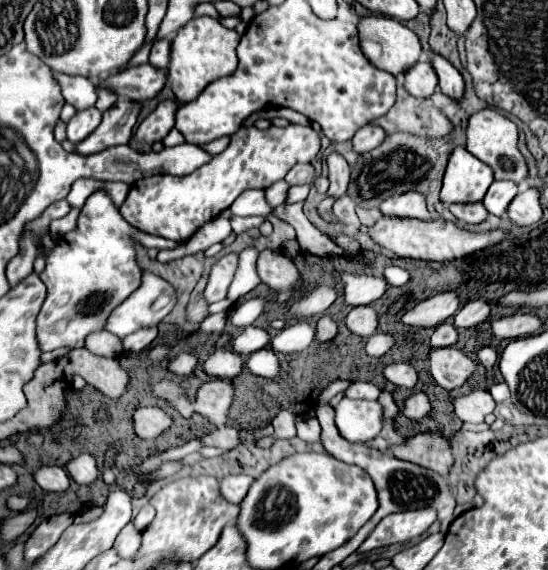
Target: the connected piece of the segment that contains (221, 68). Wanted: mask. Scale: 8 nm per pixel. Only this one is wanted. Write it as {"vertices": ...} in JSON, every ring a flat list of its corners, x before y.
{"vertices":[[193,18,171,42,171,64,169,64,169,80,175,98,183,104,193,102,211,82,231,76,237,68,235,48,241,36,235,30,227,30,215,18]]}

